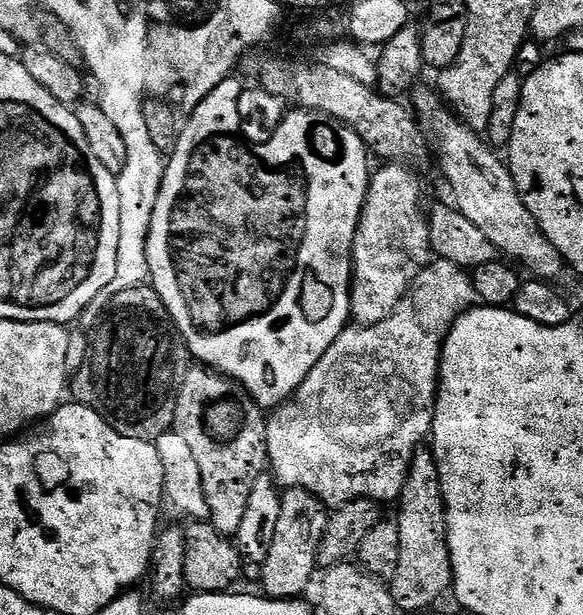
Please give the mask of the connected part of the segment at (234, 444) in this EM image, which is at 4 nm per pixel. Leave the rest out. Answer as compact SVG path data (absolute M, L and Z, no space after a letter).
M191 366L183 375L183 385L177 394L174 431L185 438L194 460L201 472L201 485L204 487L205 500L208 502L209 522L222 536L235 538L244 521L249 494L253 482L265 472L267 462L267 416L259 403L250 396L243 385L206 366Z

